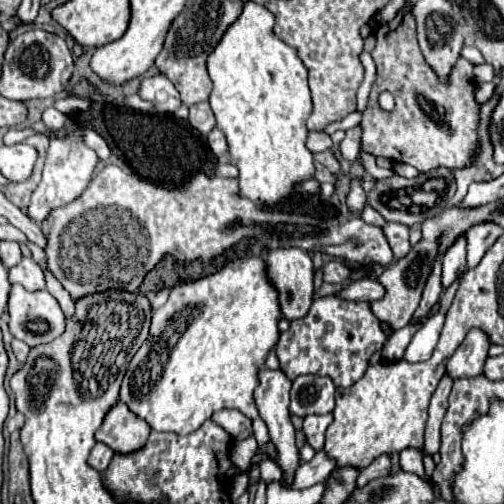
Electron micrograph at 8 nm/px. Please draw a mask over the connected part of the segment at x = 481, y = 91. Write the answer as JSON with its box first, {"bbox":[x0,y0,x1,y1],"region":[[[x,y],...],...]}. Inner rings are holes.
{"bbox":[474,81,496,103],"region":[[[493,81],[483,84],[477,84],[474,90],[476,101],[478,103],[486,102],[492,97],[495,89],[496,89],[496,83]]]}

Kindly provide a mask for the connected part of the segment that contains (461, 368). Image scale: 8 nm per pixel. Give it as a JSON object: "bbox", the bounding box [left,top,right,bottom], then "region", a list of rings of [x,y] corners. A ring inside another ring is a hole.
{"bbox":[447,328,491,378],"region":[[[471,328],[463,344],[451,356],[447,364],[447,374],[451,374],[453,378],[463,378],[463,376],[473,378],[473,376],[483,374],[483,366],[485,366],[489,348],[491,348],[489,336],[485,336],[481,328]]]}

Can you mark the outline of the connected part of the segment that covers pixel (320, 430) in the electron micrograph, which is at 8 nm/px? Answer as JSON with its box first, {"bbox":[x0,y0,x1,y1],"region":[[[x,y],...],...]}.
{"bbox":[303,414,333,450],"region":[[[321,414],[321,416],[307,416],[303,420],[303,434],[307,444],[313,450],[321,450],[323,442],[325,442],[325,430],[327,426],[333,422],[333,414]]]}

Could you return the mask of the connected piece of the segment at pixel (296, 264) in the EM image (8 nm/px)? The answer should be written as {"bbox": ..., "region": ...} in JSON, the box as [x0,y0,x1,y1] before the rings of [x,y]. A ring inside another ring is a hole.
{"bbox":[265,248,313,320],"region":[[[275,248],[265,254],[265,274],[269,284],[279,294],[279,308],[287,320],[295,320],[307,314],[313,302],[313,262],[301,248]]]}

